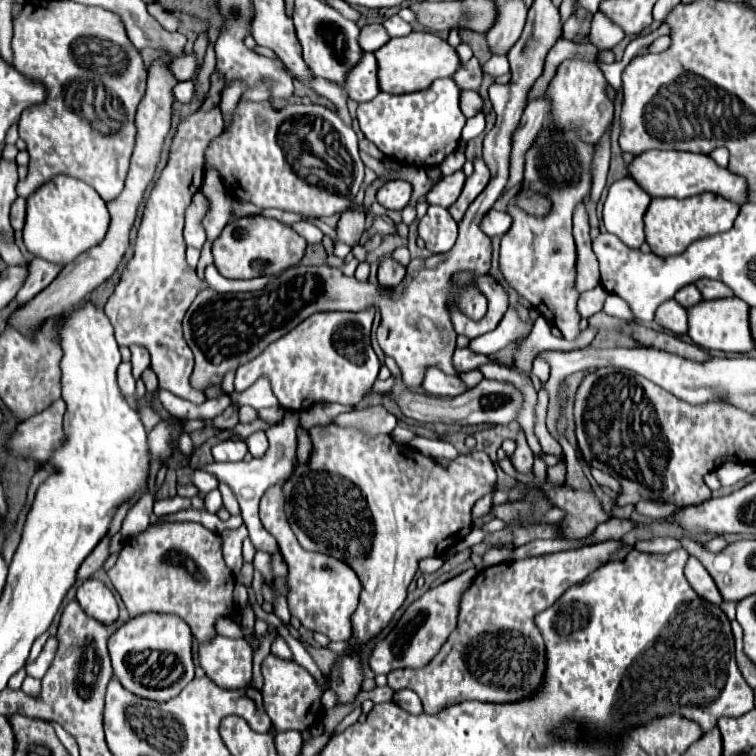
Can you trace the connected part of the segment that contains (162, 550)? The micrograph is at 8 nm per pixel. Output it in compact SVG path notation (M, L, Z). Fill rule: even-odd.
M168 522L162 526L150 526L148 530L126 542L118 562L108 570L108 578L116 592L122 596L130 618L148 612L176 614L190 626L192 636L198 640L198 644L210 642L210 638L218 636L216 622L220 618L232 620L236 614L236 604L232 598L234 574L222 560L222 540L216 532L210 532L198 522Z

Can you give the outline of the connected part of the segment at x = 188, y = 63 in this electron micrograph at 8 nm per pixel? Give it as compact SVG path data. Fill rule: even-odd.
M194 52L184 54L182 58L174 58L170 62L170 70L178 80L190 80L198 68L198 56Z

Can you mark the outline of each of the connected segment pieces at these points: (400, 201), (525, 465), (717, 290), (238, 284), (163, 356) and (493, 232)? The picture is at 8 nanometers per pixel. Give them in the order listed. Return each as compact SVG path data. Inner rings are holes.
M390 180L378 190L376 198L388 210L402 210L412 198L412 184L406 180Z
M520 432L520 434L518 434L516 444L518 444L516 452L510 456L512 466L516 468L516 472L518 472L518 474L530 474L530 472L532 472L532 450L530 450L530 448L528 448L528 444L526 444L524 432Z
M702 278L702 280L696 282L696 286L698 286L698 290L704 294L704 300L732 298L732 296L734 296L734 292L732 292L726 284L722 284L720 280L706 280L706 278Z
M214 266L206 268L206 284L212 290L218 292L254 292L258 288L262 288L268 282L268 278L252 278L252 280L230 280L224 278Z
M220 108L194 112L180 122L172 140L170 160L150 192L150 200L138 228L134 258L126 264L114 294L104 306L104 312L114 326L116 342L120 346L144 344L152 356L150 366L160 380L160 388L190 400L192 404L204 404L206 396L190 384L194 356L182 336L182 318L196 294L204 288L204 282L198 280L198 276L186 264L182 228L186 206L190 206L192 196L202 188L206 148L218 134L222 134L222 128L224 124Z
M490 210L482 220L482 230L488 236L504 236L512 226L512 216L508 212Z

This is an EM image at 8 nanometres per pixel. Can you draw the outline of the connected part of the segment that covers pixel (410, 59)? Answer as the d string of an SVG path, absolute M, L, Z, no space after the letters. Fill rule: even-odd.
M412 32L404 38L392 38L386 46L374 52L378 60L378 80L380 90L390 94L406 94L430 88L436 78L454 76L460 68L460 58L454 46L448 40L440 38L434 32Z

